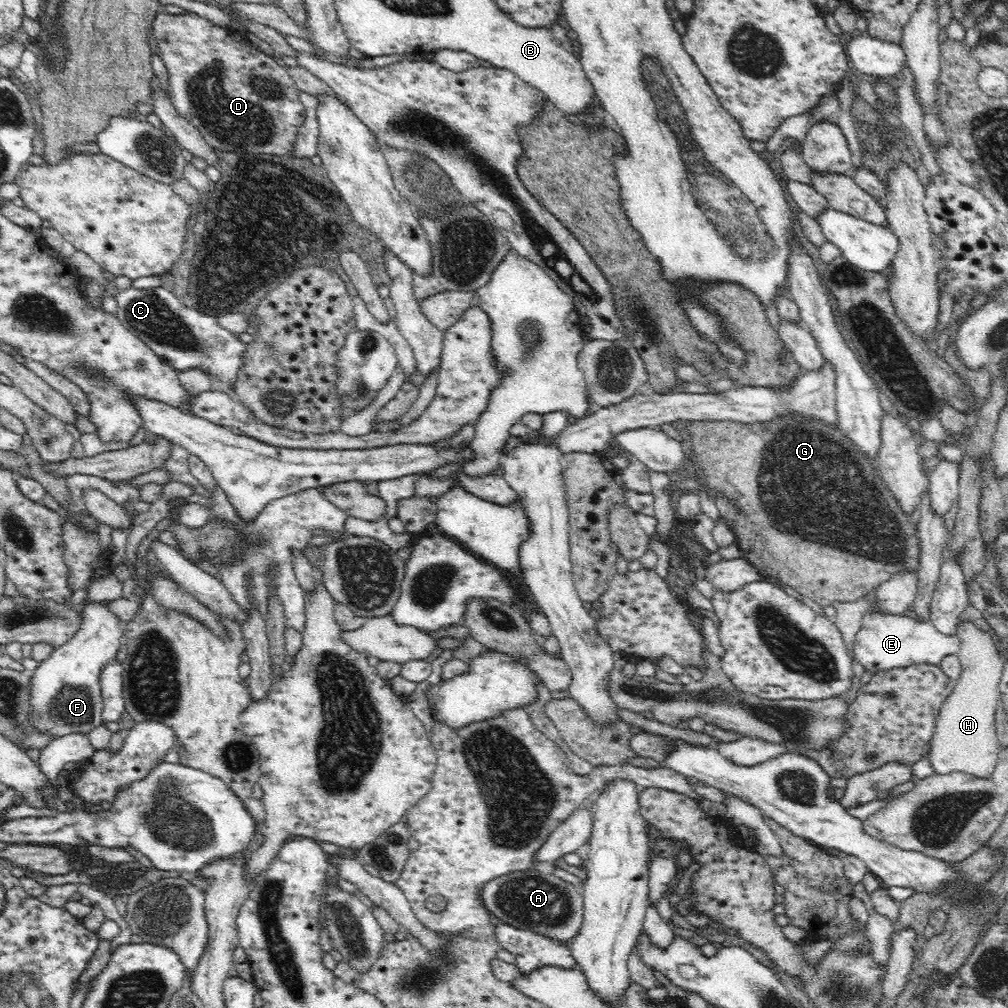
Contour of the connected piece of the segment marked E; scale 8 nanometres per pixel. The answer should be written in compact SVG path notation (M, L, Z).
M870 614L864 620L864 628L858 632L854 642L854 658L874 673L890 669L904 668L917 664L934 664L940 666L948 657L961 653L960 639L956 636L942 634L932 623L918 622L898 616L878 616Z

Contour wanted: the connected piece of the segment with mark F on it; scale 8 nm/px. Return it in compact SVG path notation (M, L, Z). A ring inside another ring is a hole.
M88 604L81 614L85 618L83 629L69 643L54 647L51 658L42 661L31 677L30 704L33 714L30 723L48 742L56 736L64 736L64 732L88 734L90 726L102 726L100 673L102 667L116 657L120 646L116 642L120 619L104 605Z

